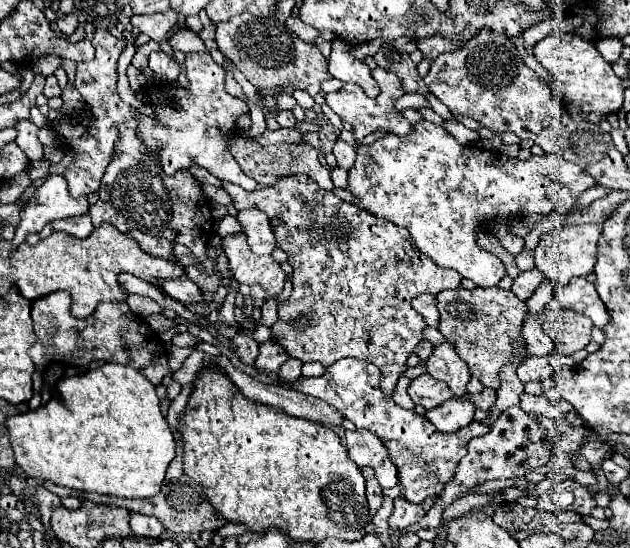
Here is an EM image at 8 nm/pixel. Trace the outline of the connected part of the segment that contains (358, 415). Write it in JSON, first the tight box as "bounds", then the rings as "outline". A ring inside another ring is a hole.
{"bounds":[288,359,490,503],"outline":[[[340,359],[330,365],[322,377],[300,377],[298,381],[288,383],[288,387],[326,401],[328,405],[336,407],[344,419],[350,419],[358,429],[376,433],[388,447],[392,461],[398,465],[402,497],[412,503],[422,503],[426,497],[436,497],[444,491],[444,485],[452,479],[452,471],[456,471],[456,465],[466,455],[468,441],[476,435],[484,435],[490,427],[472,421],[454,433],[442,433],[416,411],[398,407],[392,397],[382,393],[380,381],[382,373],[376,365],[360,359]]]}

